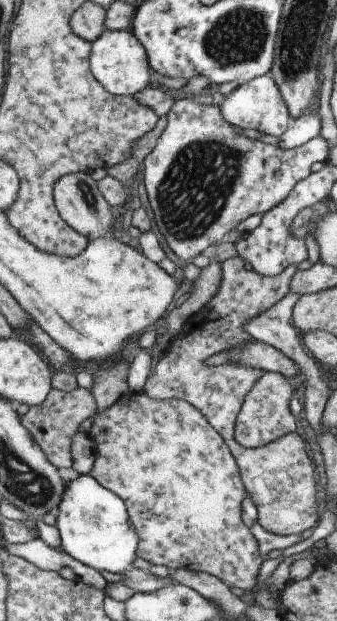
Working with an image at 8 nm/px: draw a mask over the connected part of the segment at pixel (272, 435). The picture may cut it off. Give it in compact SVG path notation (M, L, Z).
M274 371L264 373L243 398L233 428L234 440L242 446L254 448L264 446L283 434L294 432L296 418L288 410L288 401L292 396L292 387L283 374Z

